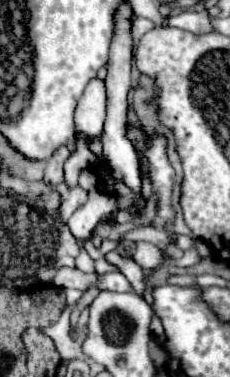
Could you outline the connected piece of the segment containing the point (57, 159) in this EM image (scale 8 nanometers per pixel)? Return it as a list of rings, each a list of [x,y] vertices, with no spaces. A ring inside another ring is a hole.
[[[60,147],[46,163],[46,173],[44,173],[44,181],[48,187],[56,187],[58,183],[64,181],[64,161],[70,157],[70,151],[66,147]]]

